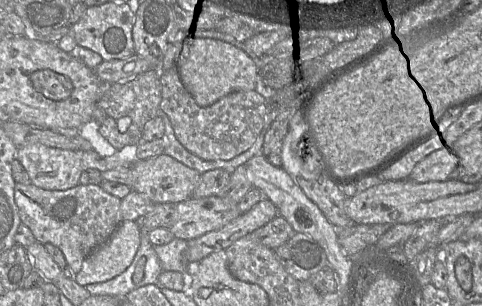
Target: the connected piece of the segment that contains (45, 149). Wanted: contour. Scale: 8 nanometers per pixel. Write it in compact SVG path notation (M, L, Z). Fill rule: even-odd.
M30 144L17 149L17 159L28 173L31 184L45 190L67 190L79 185L83 151Z

